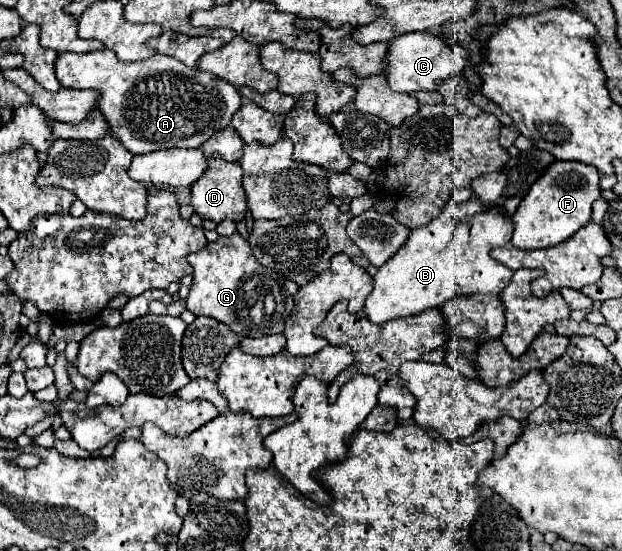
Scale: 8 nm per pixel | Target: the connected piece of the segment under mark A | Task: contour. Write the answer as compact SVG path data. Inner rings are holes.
M109 49L85 55L61 53L55 73L63 87L101 91L97 107L105 113L113 135L133 155L169 147L201 147L213 133L231 125L243 99L235 85L201 69L189 69L167 55L153 55L137 63L121 63Z

